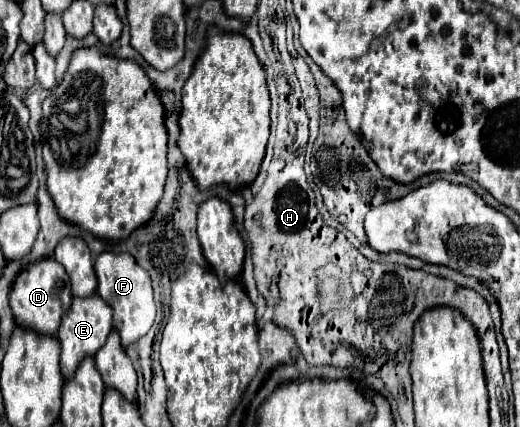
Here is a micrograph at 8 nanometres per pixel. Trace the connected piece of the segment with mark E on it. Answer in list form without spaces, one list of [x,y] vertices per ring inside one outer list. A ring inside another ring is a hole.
[[[92,294],[88,298],[76,298],[76,296],[72,298],[72,306],[68,308],[68,314],[64,314],[60,330],[56,334],[60,342],[60,368],[66,380],[72,378],[78,362],[84,356],[96,354],[96,350],[106,342],[110,330],[112,330],[112,308],[98,294]]]

